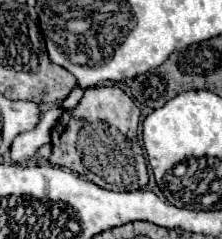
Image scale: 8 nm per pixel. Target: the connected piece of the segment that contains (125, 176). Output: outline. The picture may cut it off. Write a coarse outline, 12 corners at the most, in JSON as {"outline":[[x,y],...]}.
{"outline":[[84,89],[52,131],[56,167],[110,191],[144,189],[140,109]]}

